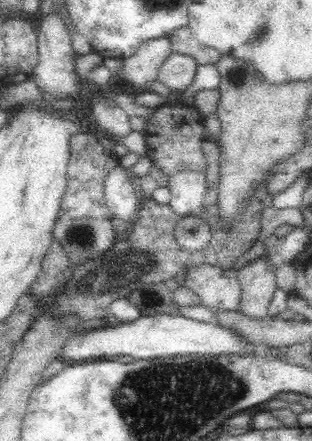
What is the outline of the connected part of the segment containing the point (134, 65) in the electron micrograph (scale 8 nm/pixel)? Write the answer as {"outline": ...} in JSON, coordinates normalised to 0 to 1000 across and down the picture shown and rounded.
{"outline":[[[535,82],[471,91],[423,127],[394,132],[394,150],[378,170],[404,181],[436,211],[478,204],[474,195],[503,179],[519,143],[551,116]]]}

